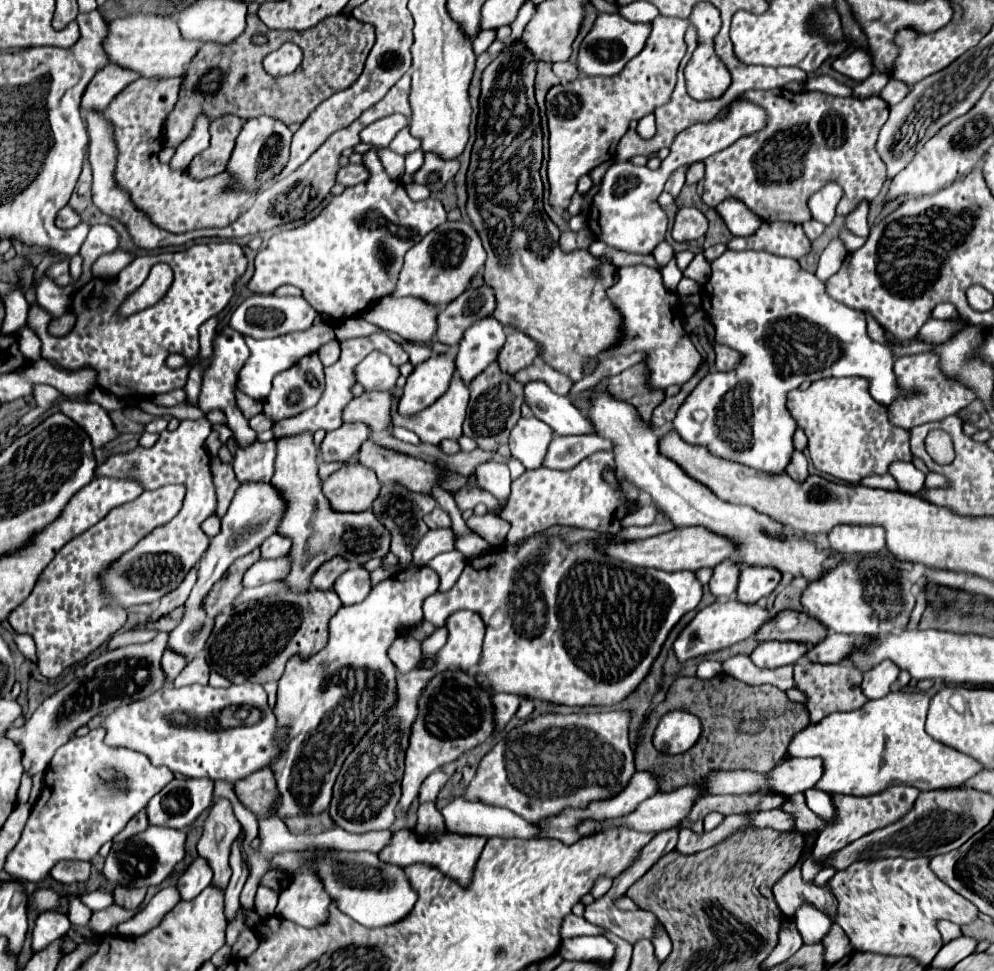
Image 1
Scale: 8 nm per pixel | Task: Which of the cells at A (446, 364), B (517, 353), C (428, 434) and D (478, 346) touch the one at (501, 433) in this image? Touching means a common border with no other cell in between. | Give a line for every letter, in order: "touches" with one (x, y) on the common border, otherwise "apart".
A: apart
B: touches (501, 370)
C: touches (466, 409)
D: touches (481, 371)

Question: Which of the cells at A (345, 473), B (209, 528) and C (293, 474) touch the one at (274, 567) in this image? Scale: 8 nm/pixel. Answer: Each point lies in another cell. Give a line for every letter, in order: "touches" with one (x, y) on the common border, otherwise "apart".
A: apart
B: apart
C: touches (291, 565)

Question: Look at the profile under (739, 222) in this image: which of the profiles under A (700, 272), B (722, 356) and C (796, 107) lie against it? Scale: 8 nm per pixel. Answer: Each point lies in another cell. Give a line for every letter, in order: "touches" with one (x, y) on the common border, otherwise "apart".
A: apart
B: apart
C: touches (744, 206)

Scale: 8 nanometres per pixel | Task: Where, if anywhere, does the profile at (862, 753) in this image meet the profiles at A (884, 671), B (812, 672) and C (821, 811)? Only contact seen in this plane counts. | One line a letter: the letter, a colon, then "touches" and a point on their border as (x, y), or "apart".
A: touches (881, 697)
B: touches (838, 711)
C: touches (822, 791)

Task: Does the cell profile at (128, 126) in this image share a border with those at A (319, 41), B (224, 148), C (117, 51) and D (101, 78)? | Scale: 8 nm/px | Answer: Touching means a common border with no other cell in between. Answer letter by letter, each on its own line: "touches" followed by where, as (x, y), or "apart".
A: touches (170, 111)
B: touches (202, 179)
C: touches (160, 77)
D: touches (119, 92)

